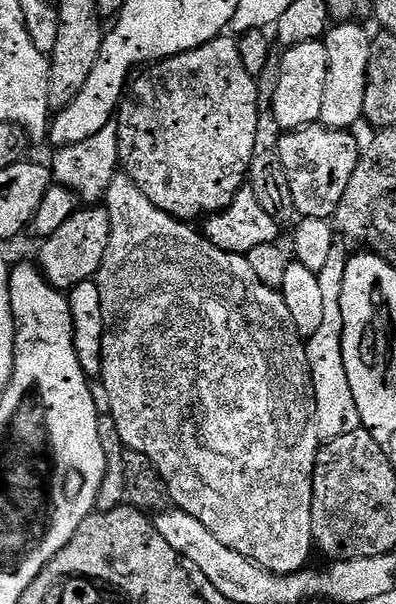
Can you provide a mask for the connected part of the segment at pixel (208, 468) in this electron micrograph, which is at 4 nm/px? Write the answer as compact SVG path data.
M119 174L115 178L111 178L111 186L107 188L103 197L103 207L109 213L111 234L107 242L107 254L103 254L101 268L97 271L95 277L95 283L99 290L99 303L103 305L103 326L105 327L103 330L103 354L101 355L101 375L99 380L100 383L105 383L105 396L109 399L108 415L114 422L115 436L122 440L122 445L125 448L139 450L139 454L147 454L147 458L151 458L151 462L159 470L163 482L169 487L170 501L180 511L191 514L191 518L199 518L199 522L203 522L203 526L207 526L207 530L211 530L211 534L215 534L215 538L219 538L219 542L223 542L223 546L243 554L249 560L254 560L261 567L266 568L267 571L273 572L277 576L286 576L292 572L302 571L310 563L309 555L314 555L315 552L313 531L311 530L311 506L313 505L313 471L315 470L315 462L317 461L319 451L319 437L317 435L317 423L315 422L313 375L311 374L311 366L307 362L306 341L293 326L291 310L287 310L287 302L282 298L278 289L269 288L259 278L259 274L255 274L255 270L251 270L251 262L248 255L237 256L233 252L219 250L219 246L211 243L198 229L197 232L193 229L196 227L190 226L184 220L175 219L171 214L167 214L163 210L159 210L159 206L155 206L151 202L151 198L147 198L147 194L143 194L143 190L139 190L139 186L131 177Z

